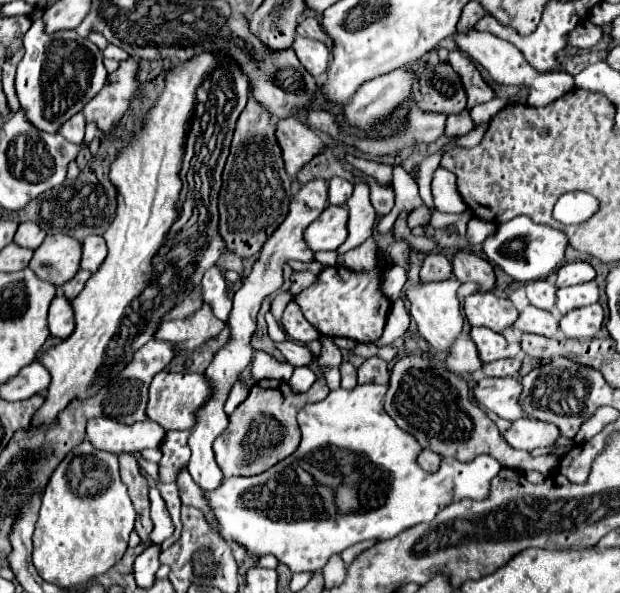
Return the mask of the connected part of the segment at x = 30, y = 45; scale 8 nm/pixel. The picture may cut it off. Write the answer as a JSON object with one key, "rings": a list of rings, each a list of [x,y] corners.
{"rings":[[[42,19],[34,21],[24,35],[24,59],[16,73],[16,95],[20,109],[28,123],[46,133],[58,129],[84,105],[98,95],[106,83],[106,69],[102,65],[102,51],[92,41],[80,41],[76,31],[44,33]]]}

